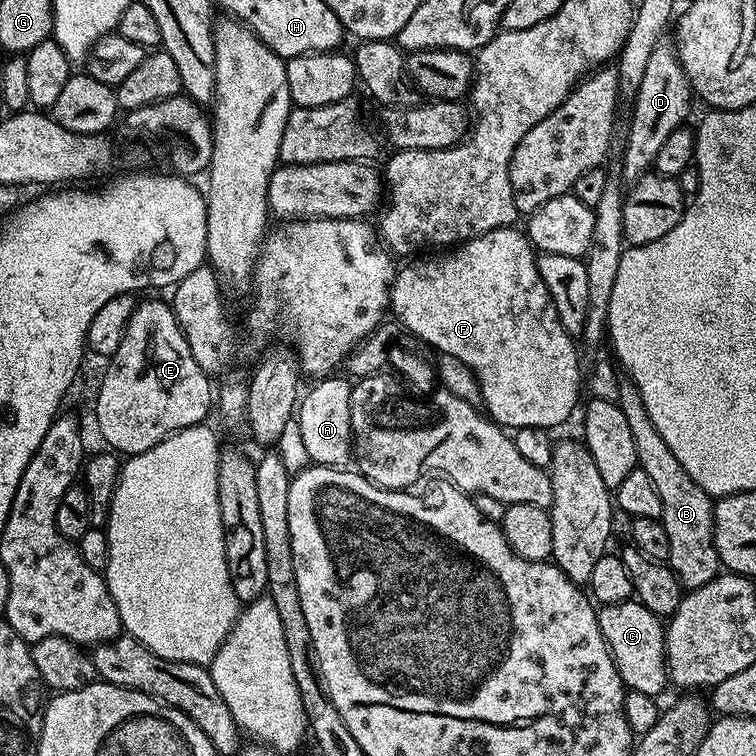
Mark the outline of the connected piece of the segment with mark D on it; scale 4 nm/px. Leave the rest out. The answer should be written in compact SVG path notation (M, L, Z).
M668 38L660 40L658 46L654 46L654 54L650 54L648 59L642 86L638 86L631 101L632 121L628 124L628 137L624 140L624 162L619 173L625 181L635 182L649 175L658 158L658 149L665 144L666 138L670 138L670 134L674 134L674 130L687 121L684 119L692 108L692 100L694 93L680 59L676 57L675 43Z

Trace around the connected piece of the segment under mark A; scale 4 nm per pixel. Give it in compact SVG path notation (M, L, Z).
M333 374L315 381L312 389L303 393L298 404L298 419L303 445L312 464L344 466L353 455L352 423L350 422L350 394L352 384L343 375Z

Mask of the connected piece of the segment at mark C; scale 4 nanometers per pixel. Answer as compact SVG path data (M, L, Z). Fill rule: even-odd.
M633 598L621 604L605 604L599 609L600 629L608 643L614 666L622 678L625 689L638 694L661 695L664 687L669 687L668 659L664 645L665 625L661 617L655 616L639 600Z

